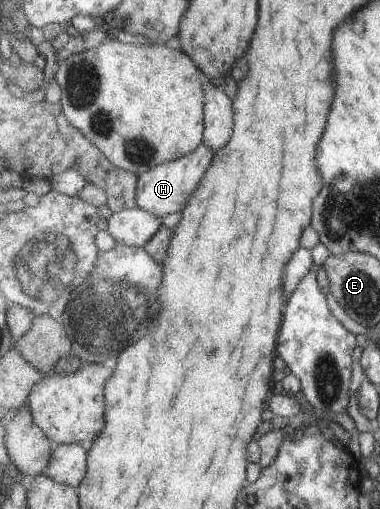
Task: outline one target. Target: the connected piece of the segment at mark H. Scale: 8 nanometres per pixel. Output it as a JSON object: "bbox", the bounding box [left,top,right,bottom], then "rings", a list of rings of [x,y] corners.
{"bbox":[136,144,213,218],"rings":[[[201,144],[195,151],[176,160],[159,164],[148,172],[142,173],[138,179],[136,193],[138,207],[147,210],[155,217],[162,218],[169,213],[182,213],[189,205],[189,199],[199,189],[201,179],[213,163],[213,151],[208,145]]]}

